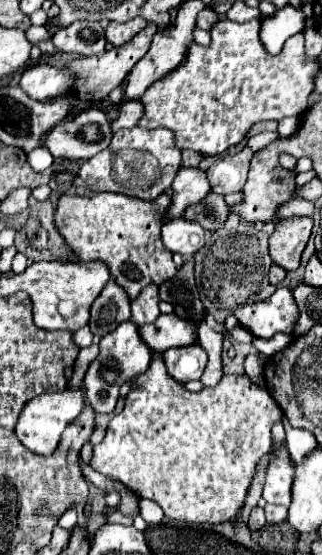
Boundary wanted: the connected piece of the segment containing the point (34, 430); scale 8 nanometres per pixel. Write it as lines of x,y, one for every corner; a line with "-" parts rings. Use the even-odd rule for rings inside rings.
62,391
62,393
38,395
36,399
30,399
20,411
20,417
16,423
16,437
28,451
48,457
54,453
56,445
60,443
60,435
64,427
80,415
82,407
84,407
84,391

